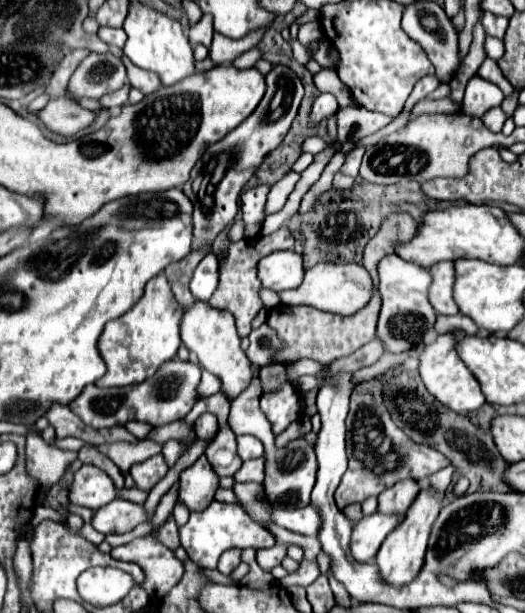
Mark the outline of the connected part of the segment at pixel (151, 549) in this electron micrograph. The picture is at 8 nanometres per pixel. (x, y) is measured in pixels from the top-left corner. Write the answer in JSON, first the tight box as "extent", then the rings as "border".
{"extent":[110,535,184,597],"border":[[[152,535],[138,537],[126,545],[114,547],[110,555],[118,561],[138,563],[144,573],[144,589],[150,597],[164,597],[184,575],[184,565],[170,564],[170,549],[158,543]]]}

